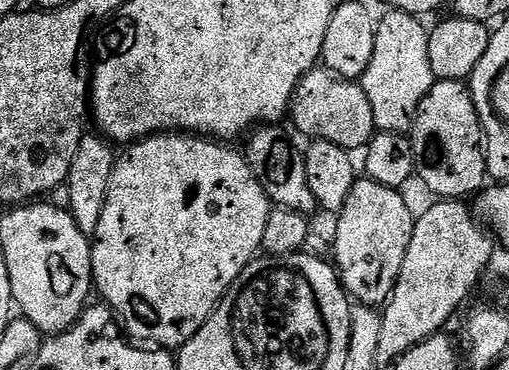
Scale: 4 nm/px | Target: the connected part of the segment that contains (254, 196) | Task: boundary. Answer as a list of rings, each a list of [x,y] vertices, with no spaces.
[[[154,134],[128,145],[122,151],[125,153],[122,156],[120,153],[116,157],[107,202],[103,206],[103,218],[99,218],[97,234],[92,241],[93,283],[96,295],[101,295],[98,297],[113,309],[124,331],[134,341],[144,342],[161,350],[180,350],[188,340],[195,338],[195,334],[199,334],[207,318],[211,318],[213,311],[221,304],[221,299],[228,294],[229,287],[237,281],[239,274],[243,274],[243,270],[252,260],[258,259],[262,251],[263,234],[271,211],[271,201],[261,183],[255,178],[248,160],[238,149],[236,152],[229,147],[233,146],[196,134]]]

